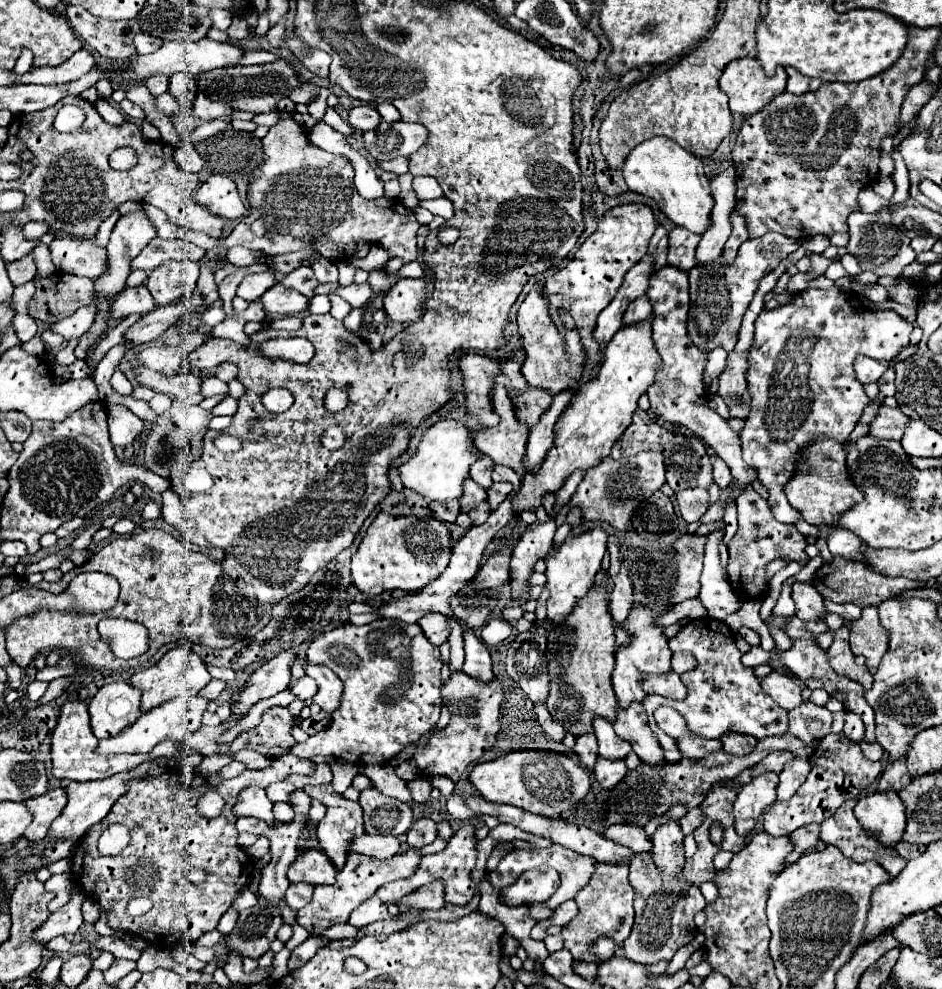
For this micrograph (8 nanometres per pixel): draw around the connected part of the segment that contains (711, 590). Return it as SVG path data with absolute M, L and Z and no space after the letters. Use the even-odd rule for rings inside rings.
M723 531L709 533L705 545L705 567L701 575L701 595L699 601L705 605L709 617L723 621L727 615L735 613L741 607L739 597L733 597L727 579L723 577L723 567L719 563L717 543L723 537Z

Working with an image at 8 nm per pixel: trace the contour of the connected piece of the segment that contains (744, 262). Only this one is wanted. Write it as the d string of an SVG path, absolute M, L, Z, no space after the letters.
M767 233L759 239L747 239L737 253L737 259L731 267L723 267L719 261L703 267L693 267L689 271L689 319L687 319L687 335L695 343L695 347L705 353L723 347L731 351L735 347L739 325L743 321L743 313L751 303L761 277L771 273L789 253L799 247L799 241L787 239L779 233Z

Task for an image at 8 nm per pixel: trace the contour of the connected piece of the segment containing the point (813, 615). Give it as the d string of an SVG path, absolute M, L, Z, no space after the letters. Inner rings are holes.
M809 583L793 585L793 601L795 601L795 615L803 621L819 621L827 613L823 597Z

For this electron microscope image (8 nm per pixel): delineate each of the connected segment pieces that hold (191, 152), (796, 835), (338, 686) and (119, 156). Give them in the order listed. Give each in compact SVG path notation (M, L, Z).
M183 143L181 147L175 149L173 153L173 159L177 163L177 167L181 171L187 171L187 173L199 173L201 167L203 167L203 161L199 157L199 153L193 149L191 143Z
M813 823L813 825L801 827L801 829L797 829L797 831L791 833L791 839L795 841L795 849L793 849L793 853L787 855L787 861L785 861L783 867L793 865L795 861L799 861L799 857L803 855L803 851L809 851L811 847L815 847L815 843L819 841L819 825Z
M307 665L305 673L309 677L313 677L319 685L317 695L313 697L313 701L327 713L333 713L339 707L341 701L341 693L343 693L343 683L339 681L339 677L335 677L335 673L331 673L331 669L323 667L323 665Z
M123 147L123 149L115 149L111 155L111 167L113 169L133 169L137 165L137 155L131 147Z

